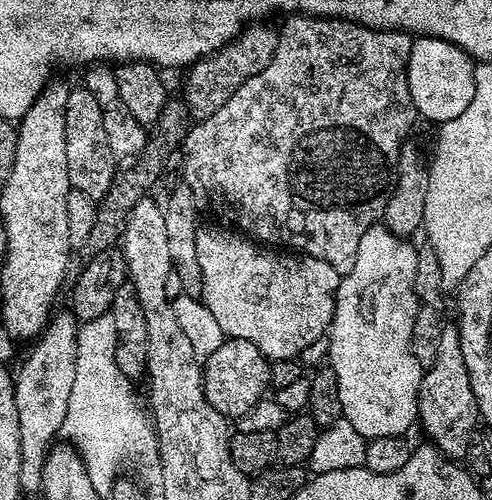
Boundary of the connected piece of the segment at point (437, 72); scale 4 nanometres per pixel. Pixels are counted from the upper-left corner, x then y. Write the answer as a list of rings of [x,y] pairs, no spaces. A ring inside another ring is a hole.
[[[416,36],[410,46],[410,58],[408,59],[408,85],[410,86],[410,98],[414,102],[417,113],[428,120],[433,120],[436,126],[450,122],[450,118],[458,118],[470,101],[474,98],[474,74],[476,64],[471,56],[462,51],[458,46],[446,42],[442,38],[433,36]]]

